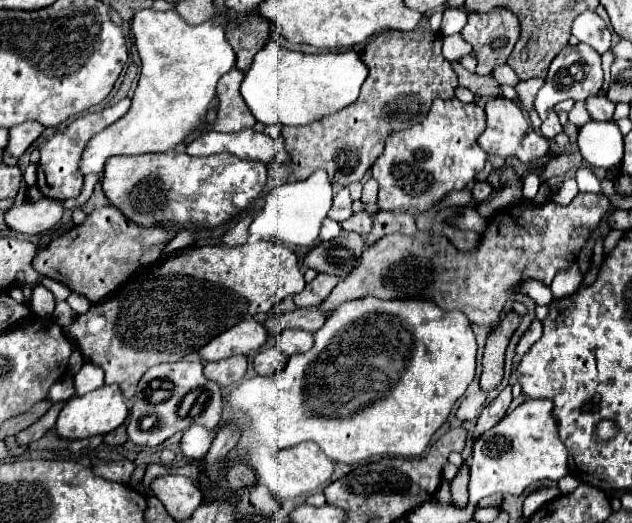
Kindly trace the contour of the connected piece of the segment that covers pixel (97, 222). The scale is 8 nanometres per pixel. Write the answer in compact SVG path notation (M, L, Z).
M104 206L92 210L82 224L70 228L66 234L54 238L46 248L42 248L34 256L32 266L42 276L66 284L70 290L86 296L92 300L92 304L96 304L112 290L116 290L118 284L122 284L136 268L156 262L164 244L172 236L174 232L164 230L162 226L140 228L130 220L124 220L122 212L118 212L114 206Z

